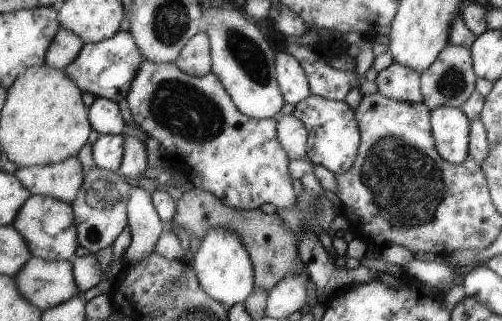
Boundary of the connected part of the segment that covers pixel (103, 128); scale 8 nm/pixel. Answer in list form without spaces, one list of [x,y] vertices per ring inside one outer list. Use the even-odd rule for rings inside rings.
[[[95,97],[89,107],[89,124],[100,135],[116,135],[124,131],[125,122],[116,102]]]

